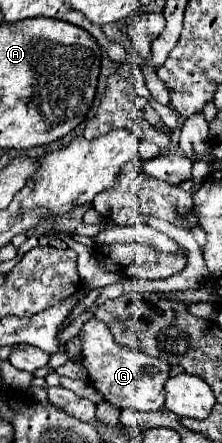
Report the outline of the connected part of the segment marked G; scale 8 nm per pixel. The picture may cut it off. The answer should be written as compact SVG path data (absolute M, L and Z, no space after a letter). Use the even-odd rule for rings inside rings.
M89 319L81 331L83 337L83 347L81 347L81 359L79 363L87 369L91 385L103 395L105 401L111 405L117 405L119 409L123 407L133 407L137 411L159 411L163 407L163 387L165 381L169 379L169 363L163 363L159 359L153 359L145 353L139 353L135 349L125 349L123 345L115 343L111 331L107 331L107 325L97 319ZM153 365L159 373L159 377L145 377L145 367Z

